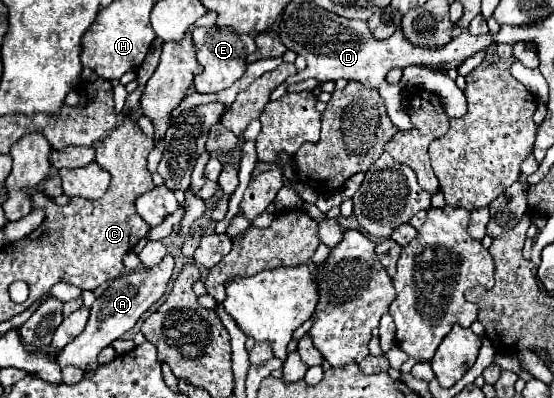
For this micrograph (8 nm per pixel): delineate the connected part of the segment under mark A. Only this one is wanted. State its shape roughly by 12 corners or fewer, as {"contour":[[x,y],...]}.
{"contour":[[174,257],[126,273],[56,361],[90,371],[164,295]]}

